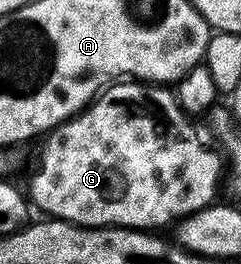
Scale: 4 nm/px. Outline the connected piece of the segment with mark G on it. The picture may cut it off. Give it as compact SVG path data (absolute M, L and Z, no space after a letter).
M131 80L131 88L135 88L135 98L113 98L113 100L105 100L104 94L100 93L98 97L96 97L95 101L91 103L91 107L93 107L93 112L89 114L89 116L81 116L76 114L74 118L69 119L67 122L62 122L60 126L55 127L54 130L50 131L46 135L45 141L47 143L43 146L43 151L39 154L39 167L35 170L35 175L31 178L31 194L29 190L29 198L33 203L34 209L35 206L42 212L44 215L53 217L53 218L64 218L67 222L75 222L78 226L127 226L131 230L145 230L148 232L159 232L162 231L162 226L167 226L172 222L172 224L178 223L180 220L187 217L188 214L195 214L199 210L203 210L204 207L210 205L216 198L214 198L217 192L217 184L222 181L223 178L223 158L222 155L216 150L213 151L211 147L213 147L210 143L207 143L206 135L202 132L202 129L194 122L196 122L192 117L189 117L182 108L179 106L178 97L174 93L171 94L166 85L163 84L152 84L150 82L141 82L138 80Z

